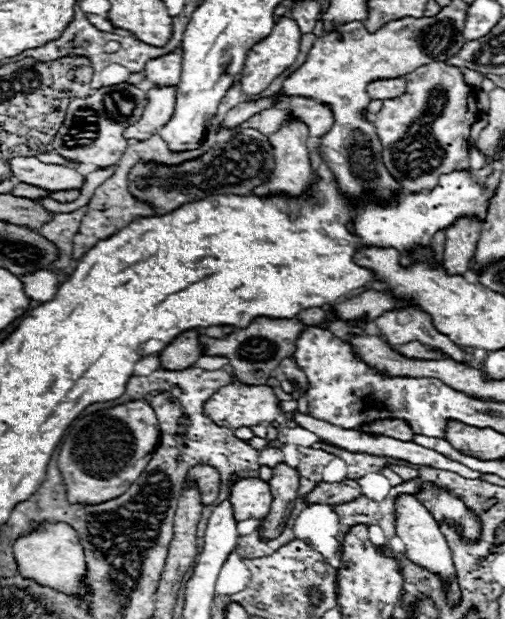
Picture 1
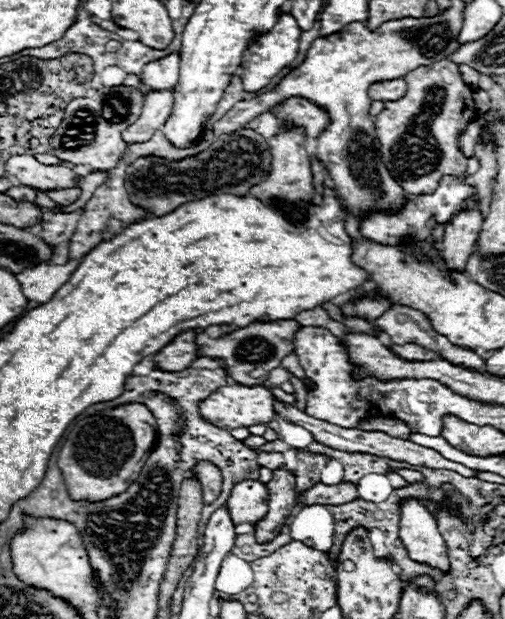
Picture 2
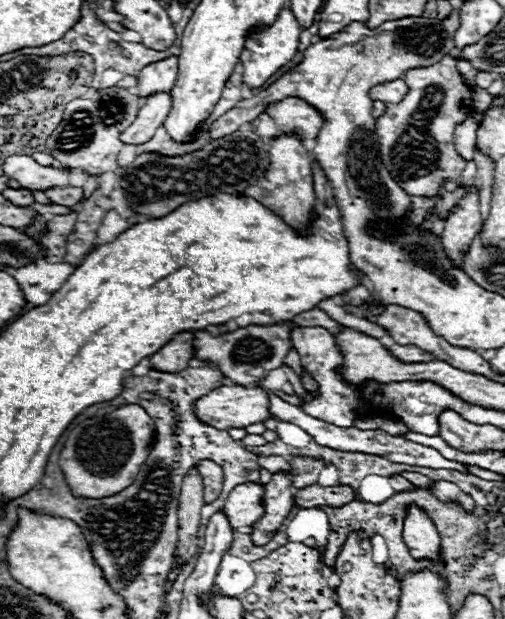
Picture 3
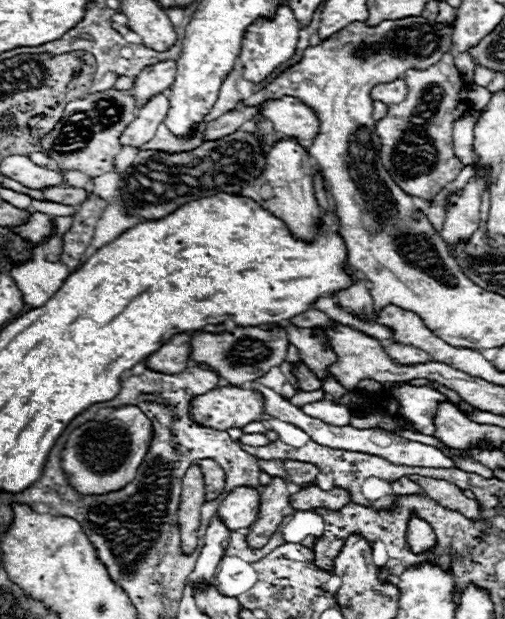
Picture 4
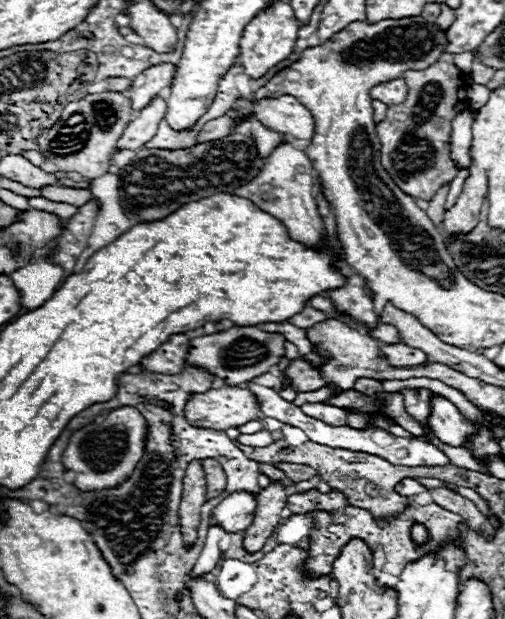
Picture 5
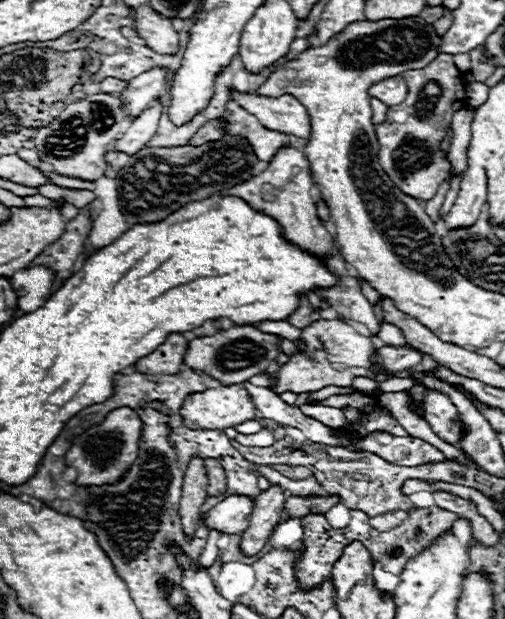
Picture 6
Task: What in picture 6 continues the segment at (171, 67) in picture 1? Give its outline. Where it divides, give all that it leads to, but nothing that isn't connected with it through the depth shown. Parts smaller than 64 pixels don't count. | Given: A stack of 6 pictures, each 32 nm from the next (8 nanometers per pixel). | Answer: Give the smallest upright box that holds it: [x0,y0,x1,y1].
[114,68,166,116]

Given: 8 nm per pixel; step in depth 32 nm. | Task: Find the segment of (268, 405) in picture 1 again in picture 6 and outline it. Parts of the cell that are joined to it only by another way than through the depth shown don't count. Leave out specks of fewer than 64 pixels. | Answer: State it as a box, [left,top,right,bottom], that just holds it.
[182,384,258,430]

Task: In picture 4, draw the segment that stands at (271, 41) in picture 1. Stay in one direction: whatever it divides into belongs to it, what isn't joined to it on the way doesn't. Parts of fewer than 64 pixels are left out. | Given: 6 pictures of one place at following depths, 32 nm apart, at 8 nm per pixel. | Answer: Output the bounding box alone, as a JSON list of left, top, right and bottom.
[240,6,302,84]

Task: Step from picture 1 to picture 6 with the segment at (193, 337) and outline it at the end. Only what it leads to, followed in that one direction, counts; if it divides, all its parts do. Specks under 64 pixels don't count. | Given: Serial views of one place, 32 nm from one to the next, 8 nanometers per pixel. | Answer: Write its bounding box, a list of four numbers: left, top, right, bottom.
[136,334,188,374]

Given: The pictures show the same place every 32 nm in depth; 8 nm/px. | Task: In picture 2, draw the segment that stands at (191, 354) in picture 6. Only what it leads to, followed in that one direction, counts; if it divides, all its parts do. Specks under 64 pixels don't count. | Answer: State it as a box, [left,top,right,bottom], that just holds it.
[196,320,302,386]

